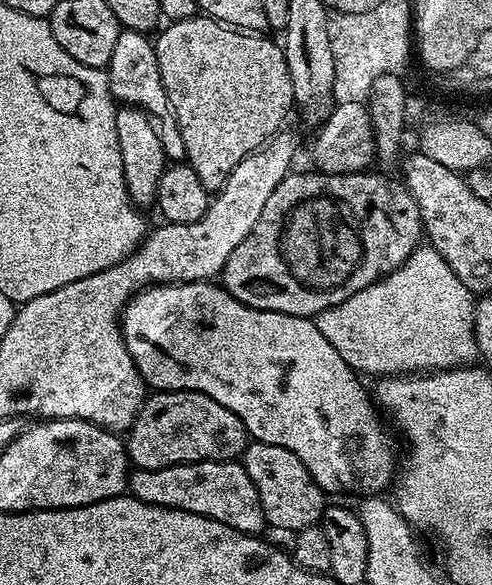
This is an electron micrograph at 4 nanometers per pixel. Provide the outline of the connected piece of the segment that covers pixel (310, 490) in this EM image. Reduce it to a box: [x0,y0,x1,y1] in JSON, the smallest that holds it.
[240,440,328,534]

